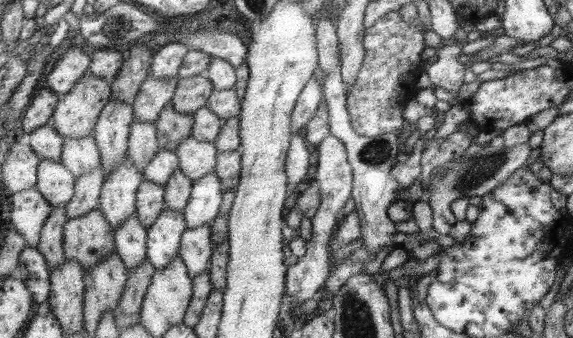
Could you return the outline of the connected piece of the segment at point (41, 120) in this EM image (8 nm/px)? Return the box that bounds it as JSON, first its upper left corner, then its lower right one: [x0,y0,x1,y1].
[21,89,60,134]

